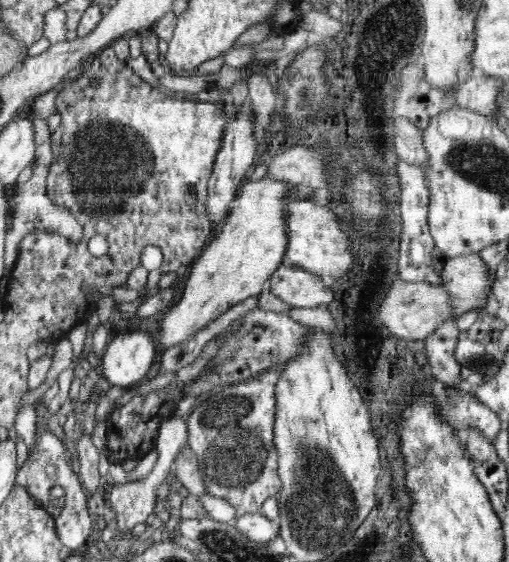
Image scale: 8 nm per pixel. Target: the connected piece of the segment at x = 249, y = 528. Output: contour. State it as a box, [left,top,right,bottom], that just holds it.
[234,511,279,543]

